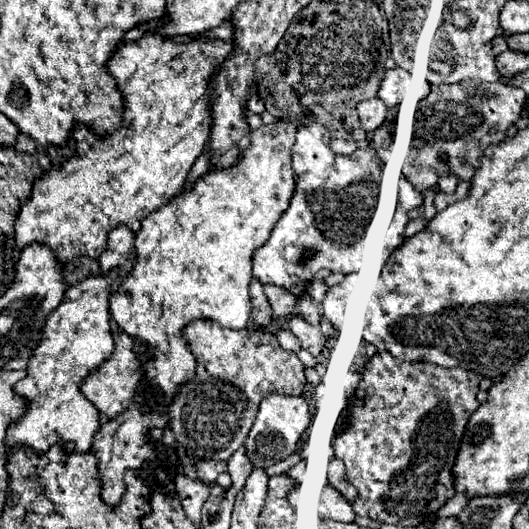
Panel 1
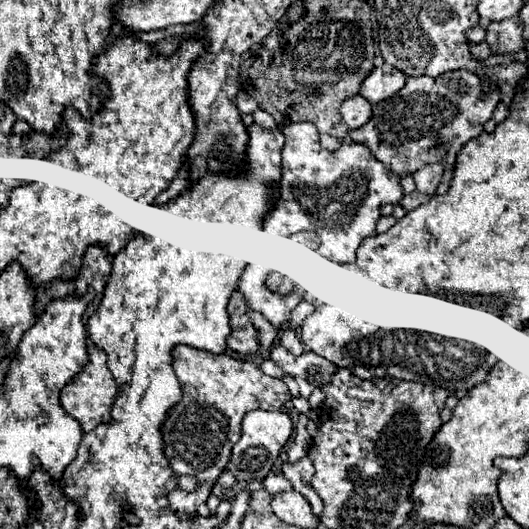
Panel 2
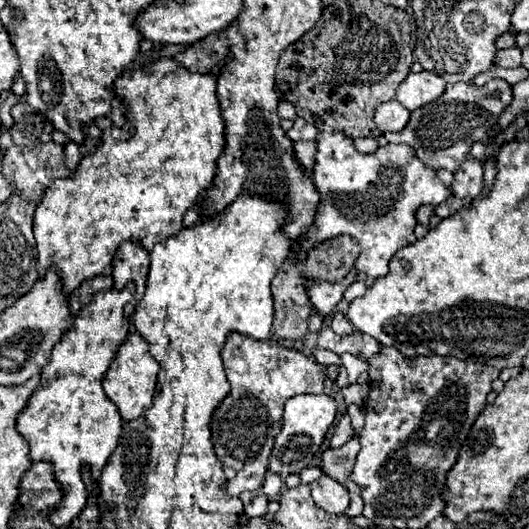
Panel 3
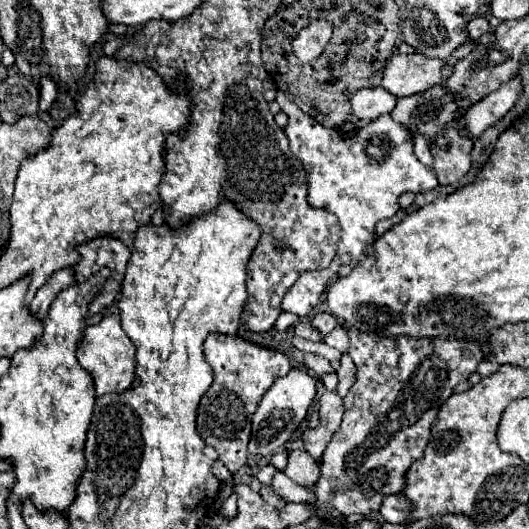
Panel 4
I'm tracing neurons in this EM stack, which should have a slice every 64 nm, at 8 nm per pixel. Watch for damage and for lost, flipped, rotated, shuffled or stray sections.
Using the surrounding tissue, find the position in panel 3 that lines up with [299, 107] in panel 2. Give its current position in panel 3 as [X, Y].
[338, 111]

